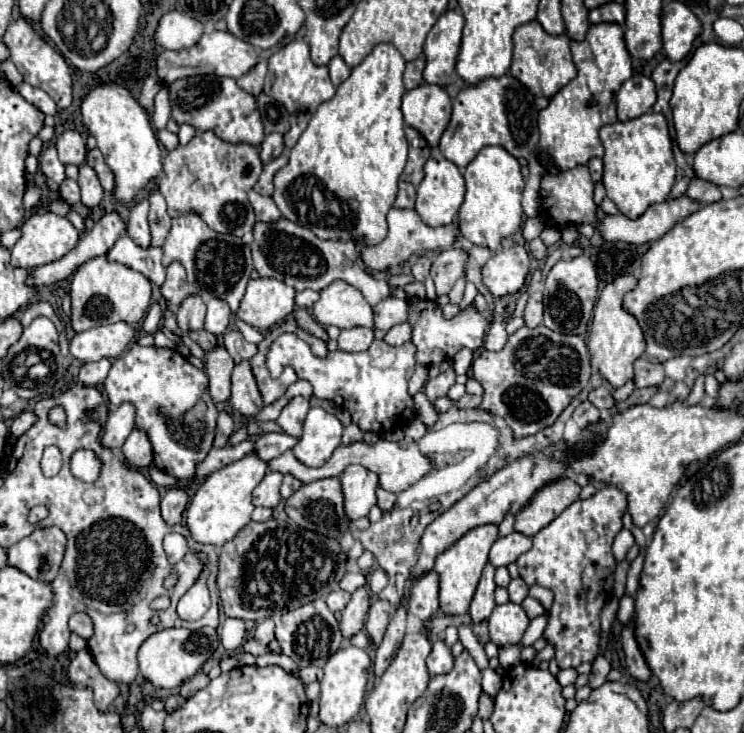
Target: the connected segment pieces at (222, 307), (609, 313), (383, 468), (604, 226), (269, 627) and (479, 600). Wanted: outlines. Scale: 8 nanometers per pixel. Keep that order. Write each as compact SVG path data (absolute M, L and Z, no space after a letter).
M209 299L207 303L207 319L205 319L205 329L213 335L223 335L229 327L231 321L231 311L229 305L221 299Z
M631 275L617 277L615 281L605 285L593 309L593 325L591 325L589 339L587 339L587 347L591 353L591 365L611 383L613 389L633 379L633 363L645 353L645 337L643 337L641 327L635 321L635 317L629 315L621 305L623 295L631 291L635 285L637 285L637 279Z
M379 439L379 441L373 443L373 445L367 445L365 441L355 441L355 443L349 443L349 445L339 445L339 447L333 451L331 459L329 459L323 467L317 467L317 469L299 463L291 449L285 451L283 455L271 459L267 465L269 465L271 471L279 471L279 473L283 473L283 475L289 473L289 475L293 475L295 479L299 479L301 483L311 483L311 481L325 479L325 477L339 477L339 475L347 469L347 465L353 465L353 463L363 465L365 469L377 473L377 475L379 475L379 485L381 485L385 491L391 491L391 493L401 493L401 491L405 491L407 487L411 487L413 483L417 483L421 477L425 477L427 471L431 471L431 461L429 461L425 455L421 455L417 443L407 443L407 441L395 443L395 441L387 441L387 439Z
M687 195L669 197L663 203L651 205L639 219L629 219L625 215L605 215L599 223L599 231L605 241L623 241L631 245L653 243L663 237L673 223L679 223L701 205Z
M265 619L265 621L261 621L257 627L255 627L255 633L253 633L253 637L255 637L255 641L259 641L259 643L263 643L263 645L269 645L269 641L273 641L275 637L273 637L273 619Z
M485 565L483 569L483 575L481 575L481 581L479 581L479 587L475 591L475 597L471 601L471 619L473 623L481 623L485 621L493 607L495 607L495 599L493 599L493 593L495 593L495 581L493 581L493 575L495 575L495 567L493 565Z

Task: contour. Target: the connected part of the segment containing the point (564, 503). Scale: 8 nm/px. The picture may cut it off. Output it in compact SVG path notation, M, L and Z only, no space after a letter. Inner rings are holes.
M569 477L553 481L549 487L537 491L529 501L529 507L521 509L515 519L515 531L533 537L543 527L547 527L557 515L561 515L571 503L579 499L581 487Z

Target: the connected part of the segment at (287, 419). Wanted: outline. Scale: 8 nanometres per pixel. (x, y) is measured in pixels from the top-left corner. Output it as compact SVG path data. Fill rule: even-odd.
M293 397L281 411L281 415L277 417L277 425L291 437L299 437L301 435L301 427L305 421L305 415L309 411L309 401L303 397Z

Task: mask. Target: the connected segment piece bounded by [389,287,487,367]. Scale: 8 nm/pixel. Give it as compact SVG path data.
M397 287L389 293L391 297L399 297L399 299L405 299L407 305L409 305L409 325L411 325L411 343L417 347L417 353L415 353L415 361L423 367L429 367L429 365L439 365L443 361L451 361L455 357L455 353L463 347L471 349L471 351L477 351L481 349L483 345L483 337L485 337L485 331L487 331L487 321L485 317L473 309L473 307L467 307L465 311L459 311L453 319L443 319L443 313L439 309L439 305L435 301L429 301L429 299L421 299L421 301L411 301L407 297L407 293L403 291L403 287Z

